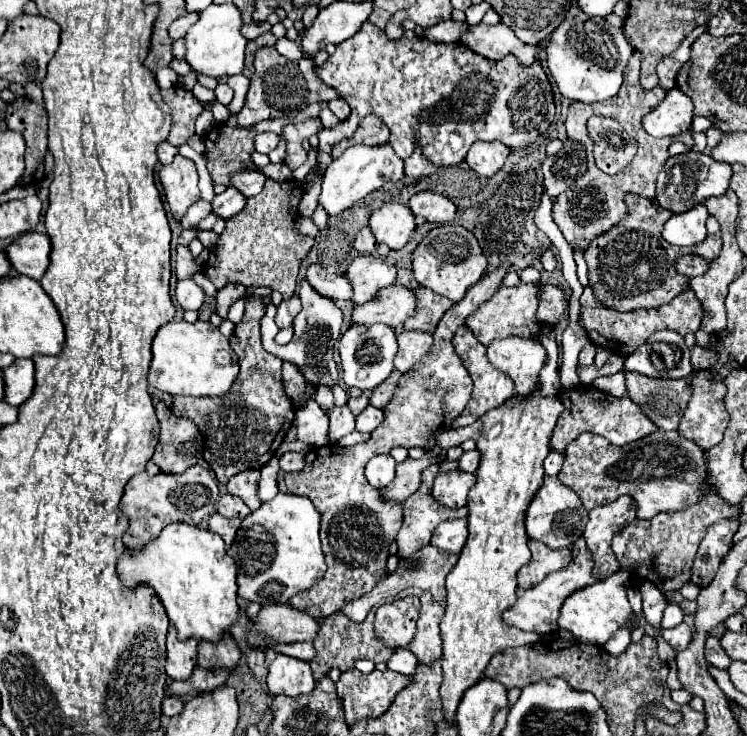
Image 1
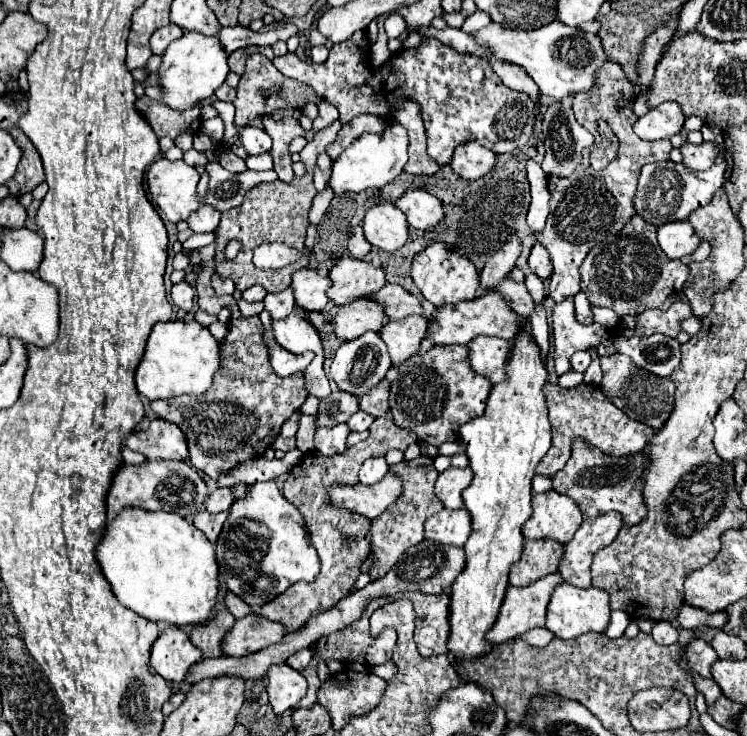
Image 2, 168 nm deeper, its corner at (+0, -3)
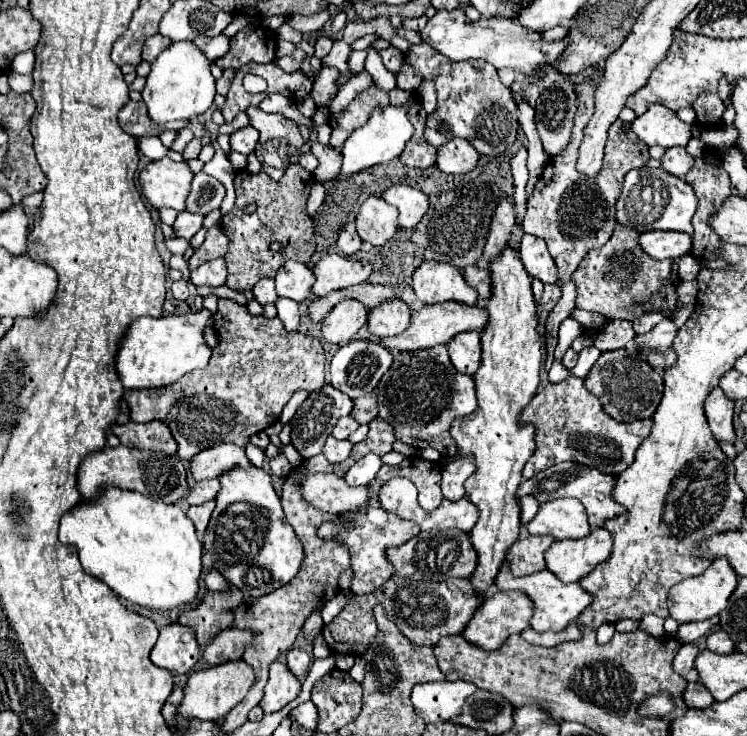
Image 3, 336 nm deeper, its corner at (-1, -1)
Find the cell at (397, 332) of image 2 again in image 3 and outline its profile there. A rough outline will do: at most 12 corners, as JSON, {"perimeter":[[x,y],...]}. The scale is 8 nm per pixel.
{"perimeter":[[402,300],[370,310],[368,332],[400,336],[412,320]]}

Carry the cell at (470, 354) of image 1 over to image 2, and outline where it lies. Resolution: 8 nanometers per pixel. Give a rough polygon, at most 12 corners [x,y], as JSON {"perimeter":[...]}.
{"perimeter":[[467,346],[393,366],[393,422],[425,444],[457,442],[491,382]]}

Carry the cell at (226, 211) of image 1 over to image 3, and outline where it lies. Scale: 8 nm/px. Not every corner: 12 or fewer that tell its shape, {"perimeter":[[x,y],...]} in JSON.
{"perimeter":[[178,214],[174,230],[190,240],[202,228],[202,214]]}

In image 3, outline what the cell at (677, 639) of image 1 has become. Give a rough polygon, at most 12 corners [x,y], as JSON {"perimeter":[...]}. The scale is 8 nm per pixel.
{"perimeter":[[658,616],[640,620],[650,636],[666,636],[664,620]]}

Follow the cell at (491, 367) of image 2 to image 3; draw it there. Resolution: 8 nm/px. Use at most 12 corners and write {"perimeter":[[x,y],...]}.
{"perimeter":[[462,332],[448,344],[462,374],[482,362],[480,332]]}

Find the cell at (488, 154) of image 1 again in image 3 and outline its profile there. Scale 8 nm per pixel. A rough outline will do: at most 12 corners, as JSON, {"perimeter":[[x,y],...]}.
{"perimeter":[[464,138],[438,148],[444,174],[468,174],[478,166],[478,150]]}

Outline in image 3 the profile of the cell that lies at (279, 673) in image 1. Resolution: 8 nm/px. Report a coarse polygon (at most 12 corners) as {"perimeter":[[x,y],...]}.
{"perimeter":[[282,662],[270,664],[260,708],[278,712],[302,690]]}

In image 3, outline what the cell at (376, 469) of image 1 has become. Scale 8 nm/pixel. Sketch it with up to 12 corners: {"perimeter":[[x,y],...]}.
{"perimeter":[[366,454],[346,472],[350,486],[366,486],[376,478],[380,456]]}

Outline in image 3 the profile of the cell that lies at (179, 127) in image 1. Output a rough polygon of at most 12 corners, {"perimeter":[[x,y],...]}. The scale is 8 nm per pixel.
{"perimeter":[[128,102],[118,120],[132,136],[158,136],[144,102]]}

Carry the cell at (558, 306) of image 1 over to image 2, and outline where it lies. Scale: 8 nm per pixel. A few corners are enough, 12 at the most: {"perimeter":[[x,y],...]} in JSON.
{"perimeter":[[501,280],[495,290],[523,318],[533,312],[525,284]]}

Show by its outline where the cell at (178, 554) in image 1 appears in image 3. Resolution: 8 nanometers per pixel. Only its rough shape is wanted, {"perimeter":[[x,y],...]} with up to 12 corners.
{"perimeter":[[108,488],[60,520],[82,568],[152,612],[192,606],[180,506]]}

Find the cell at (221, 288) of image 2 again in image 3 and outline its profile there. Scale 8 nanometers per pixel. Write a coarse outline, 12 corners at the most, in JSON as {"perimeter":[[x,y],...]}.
{"perimeter":[[210,260],[190,272],[194,286],[218,288],[228,278],[224,260]]}

